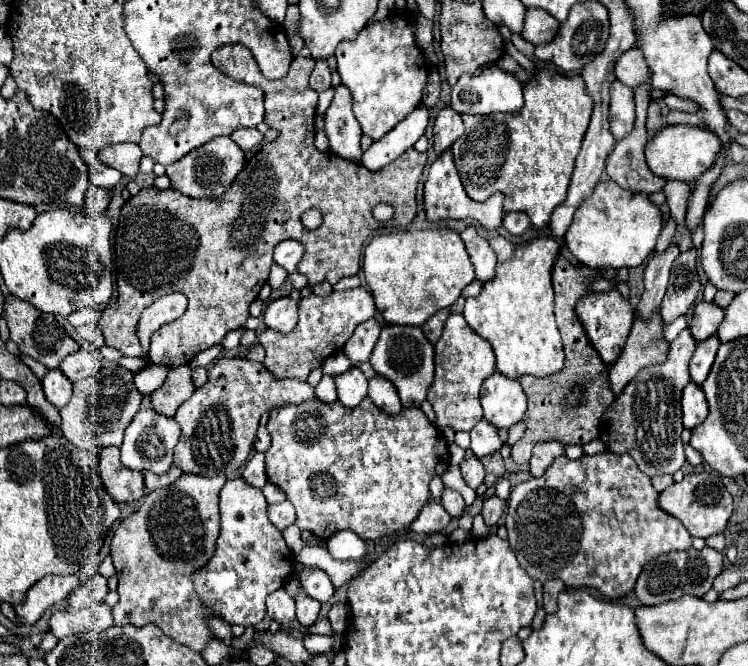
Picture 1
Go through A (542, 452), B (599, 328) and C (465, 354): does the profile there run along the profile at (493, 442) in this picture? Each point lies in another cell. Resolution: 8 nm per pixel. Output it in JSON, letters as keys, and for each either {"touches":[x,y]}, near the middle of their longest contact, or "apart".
{"A":"apart","B":"apart","C":{"touches":[475,424]}}

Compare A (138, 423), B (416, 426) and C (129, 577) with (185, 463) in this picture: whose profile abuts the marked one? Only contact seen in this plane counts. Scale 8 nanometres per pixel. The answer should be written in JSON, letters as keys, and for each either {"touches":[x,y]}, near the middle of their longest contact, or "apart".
{"A":{"touches":[178,439]},"B":{"touches":[292,403]},"C":{"touches":[205,476]}}

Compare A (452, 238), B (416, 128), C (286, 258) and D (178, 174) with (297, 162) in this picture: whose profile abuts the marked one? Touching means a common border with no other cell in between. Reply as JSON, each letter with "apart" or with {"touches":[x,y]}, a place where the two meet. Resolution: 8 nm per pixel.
{"A":{"touches":[363,249]},"B":{"touches":[387,164]},"C":{"touches":[294,240]},"D":{"touches":[209,197]}}

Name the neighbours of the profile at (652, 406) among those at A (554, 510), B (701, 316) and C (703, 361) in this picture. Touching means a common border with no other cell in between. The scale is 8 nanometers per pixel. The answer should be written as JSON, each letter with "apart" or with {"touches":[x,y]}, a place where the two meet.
{"A":{"touches":[633,459]},"B":{"touches":[691,334]},"C":{"touches":[689,362]}}

